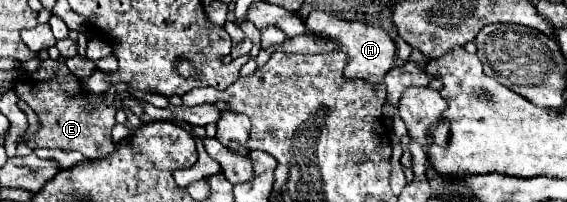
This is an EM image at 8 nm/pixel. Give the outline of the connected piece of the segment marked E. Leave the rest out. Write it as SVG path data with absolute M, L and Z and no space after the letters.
M44 60L40 70L26 74L16 82L16 88L24 88L24 100L38 114L40 130L28 142L32 150L36 148L60 148L76 150L86 158L104 158L114 150L112 126L116 124L116 108L98 104L86 104L86 94L82 92L80 80L66 68L62 60Z

